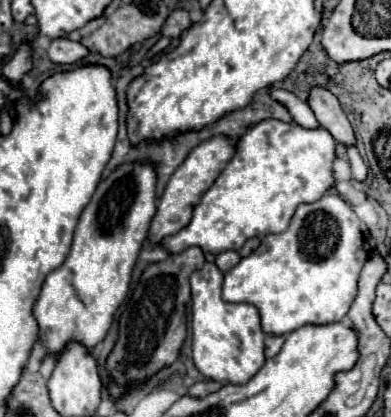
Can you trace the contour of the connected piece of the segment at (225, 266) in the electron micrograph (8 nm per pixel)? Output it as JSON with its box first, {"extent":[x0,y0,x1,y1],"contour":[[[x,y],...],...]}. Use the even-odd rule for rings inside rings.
{"extent":[215,251,241,271],"contour":[[[223,251],[223,253],[217,255],[215,263],[217,263],[217,267],[219,267],[221,271],[229,271],[233,265],[239,263],[239,259],[241,259],[241,257],[239,257],[237,251]]]}

